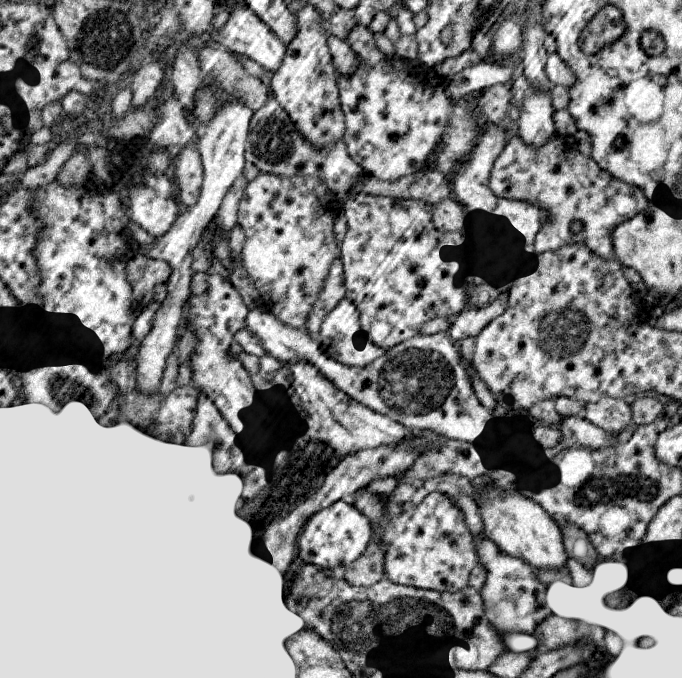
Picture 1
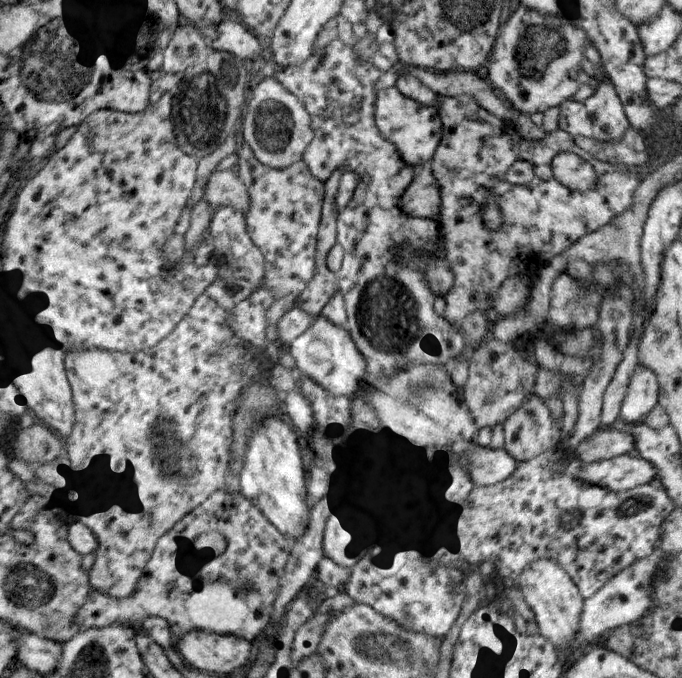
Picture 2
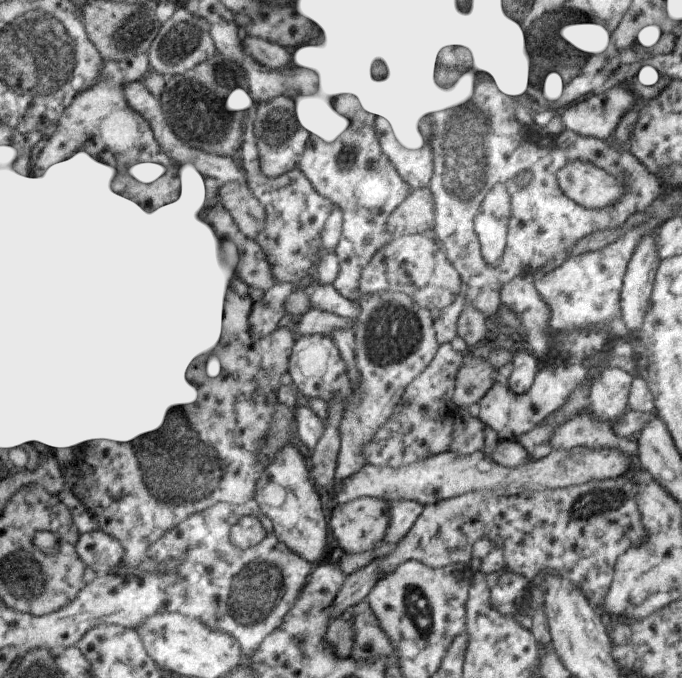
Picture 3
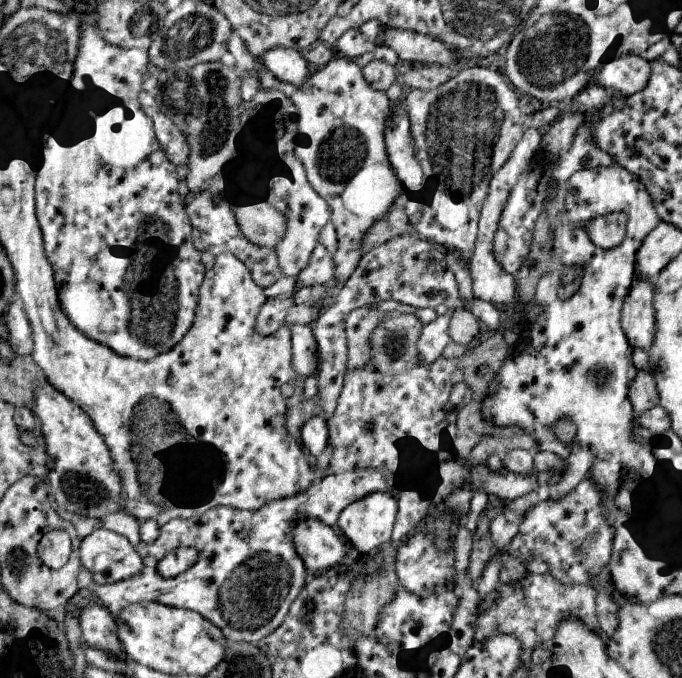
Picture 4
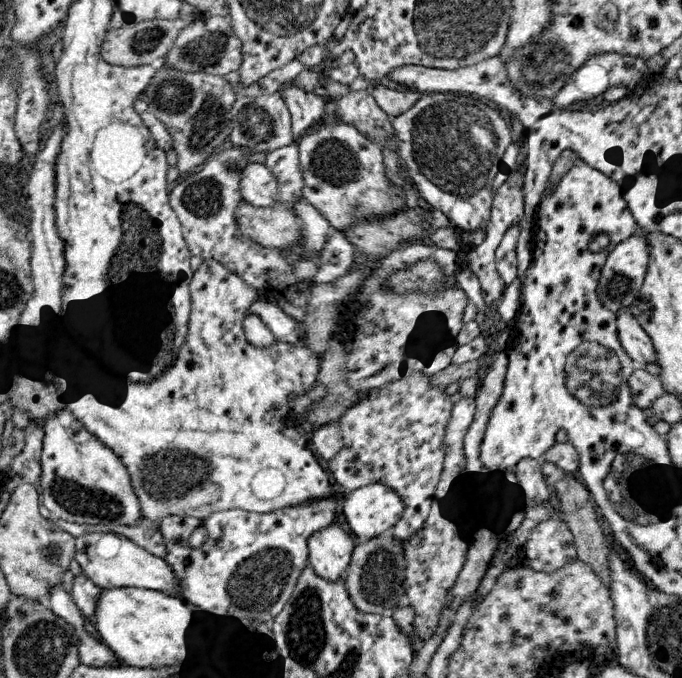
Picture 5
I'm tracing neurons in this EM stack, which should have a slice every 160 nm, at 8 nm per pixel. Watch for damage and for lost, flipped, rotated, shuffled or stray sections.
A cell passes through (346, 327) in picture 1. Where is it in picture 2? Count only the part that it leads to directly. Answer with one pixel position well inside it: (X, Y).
(326, 352)

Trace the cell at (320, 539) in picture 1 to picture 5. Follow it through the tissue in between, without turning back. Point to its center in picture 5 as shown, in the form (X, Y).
(369, 510)

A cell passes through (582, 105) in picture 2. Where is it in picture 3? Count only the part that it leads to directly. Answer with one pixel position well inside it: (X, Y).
(596, 117)

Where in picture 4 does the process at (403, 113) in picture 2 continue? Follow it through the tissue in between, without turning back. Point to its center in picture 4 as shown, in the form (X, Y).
(397, 136)

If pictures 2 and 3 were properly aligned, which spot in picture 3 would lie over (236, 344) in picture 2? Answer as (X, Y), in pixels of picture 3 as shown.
(236, 352)

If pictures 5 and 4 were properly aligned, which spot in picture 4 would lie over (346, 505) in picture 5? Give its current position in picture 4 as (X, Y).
(345, 509)

